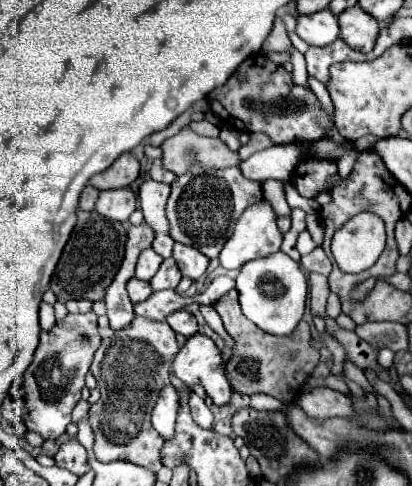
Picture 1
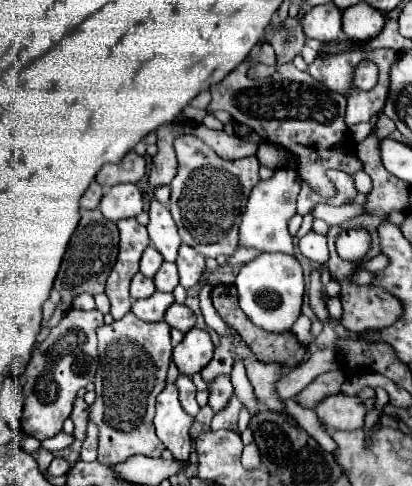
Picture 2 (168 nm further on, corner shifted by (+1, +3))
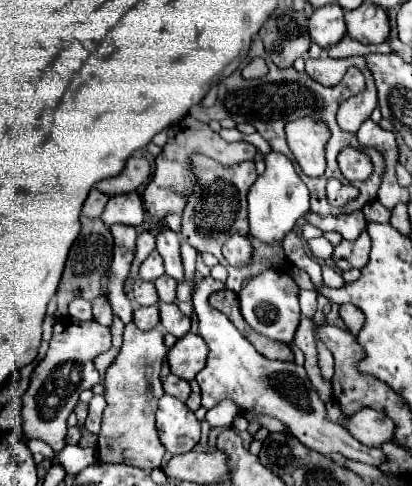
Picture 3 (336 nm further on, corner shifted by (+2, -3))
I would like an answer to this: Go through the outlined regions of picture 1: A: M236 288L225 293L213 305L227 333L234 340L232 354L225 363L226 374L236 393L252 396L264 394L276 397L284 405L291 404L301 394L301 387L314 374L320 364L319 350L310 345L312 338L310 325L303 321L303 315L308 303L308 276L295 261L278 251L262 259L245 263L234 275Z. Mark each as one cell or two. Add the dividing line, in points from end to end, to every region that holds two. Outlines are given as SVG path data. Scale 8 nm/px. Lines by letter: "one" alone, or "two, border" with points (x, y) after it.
A: two, border (236, 288), (240, 310), (255, 325), (266, 332), (275, 335), (289, 335), (301, 319)

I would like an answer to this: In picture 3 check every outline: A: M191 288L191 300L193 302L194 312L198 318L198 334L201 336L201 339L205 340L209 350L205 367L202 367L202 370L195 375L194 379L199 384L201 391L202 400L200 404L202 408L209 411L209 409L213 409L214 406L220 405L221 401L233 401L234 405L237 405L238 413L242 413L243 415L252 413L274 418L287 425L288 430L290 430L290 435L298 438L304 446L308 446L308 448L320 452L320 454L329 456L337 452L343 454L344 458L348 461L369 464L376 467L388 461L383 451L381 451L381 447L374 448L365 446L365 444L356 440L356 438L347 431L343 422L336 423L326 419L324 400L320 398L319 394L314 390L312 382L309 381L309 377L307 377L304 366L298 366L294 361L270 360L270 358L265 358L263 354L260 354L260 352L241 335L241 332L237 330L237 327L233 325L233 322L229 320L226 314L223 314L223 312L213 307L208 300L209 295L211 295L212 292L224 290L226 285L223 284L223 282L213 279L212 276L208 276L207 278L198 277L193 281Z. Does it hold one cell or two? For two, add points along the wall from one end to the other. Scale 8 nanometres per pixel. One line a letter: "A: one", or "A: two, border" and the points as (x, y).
A: one

